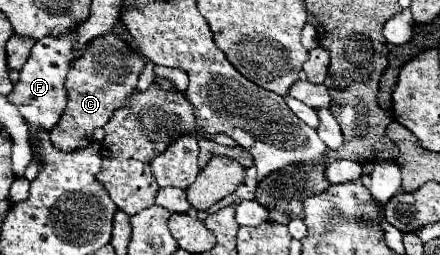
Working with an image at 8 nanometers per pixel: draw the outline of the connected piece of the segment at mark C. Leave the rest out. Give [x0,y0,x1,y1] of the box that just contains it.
[49,34,145,152]

